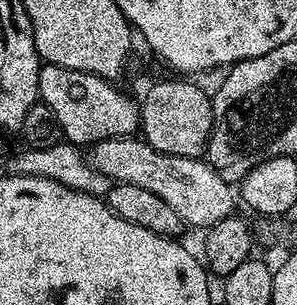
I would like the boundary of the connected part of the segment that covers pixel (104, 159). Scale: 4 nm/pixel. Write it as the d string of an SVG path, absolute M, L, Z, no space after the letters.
M136 135L120 136L92 145L88 153L90 164L111 182L143 186L151 194L159 194L175 214L190 228L208 230L215 222L234 215L235 192L231 185L204 159L195 156L172 156L155 150Z

